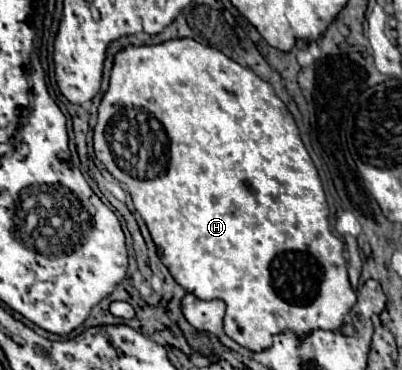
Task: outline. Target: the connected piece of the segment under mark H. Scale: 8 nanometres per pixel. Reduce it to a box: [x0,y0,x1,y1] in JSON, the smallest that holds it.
[93,38,357,350]

